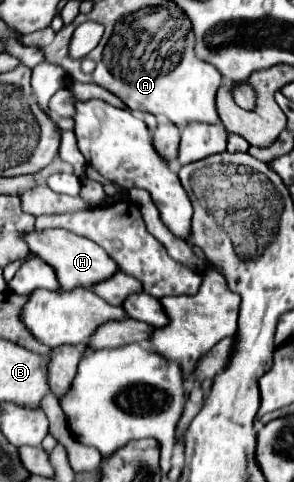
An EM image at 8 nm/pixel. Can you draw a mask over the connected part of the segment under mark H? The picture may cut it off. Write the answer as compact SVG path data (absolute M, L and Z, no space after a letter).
M32 229L30 233L26 233L24 241L28 243L30 251L38 259L48 261L48 265L54 267L60 289L64 289L64 291L74 289L74 287L90 287L94 283L108 279L110 275L114 275L118 271L116 263L106 255L106 251L100 245L96 245L94 241L90 241L86 237L64 231L64 229Z

